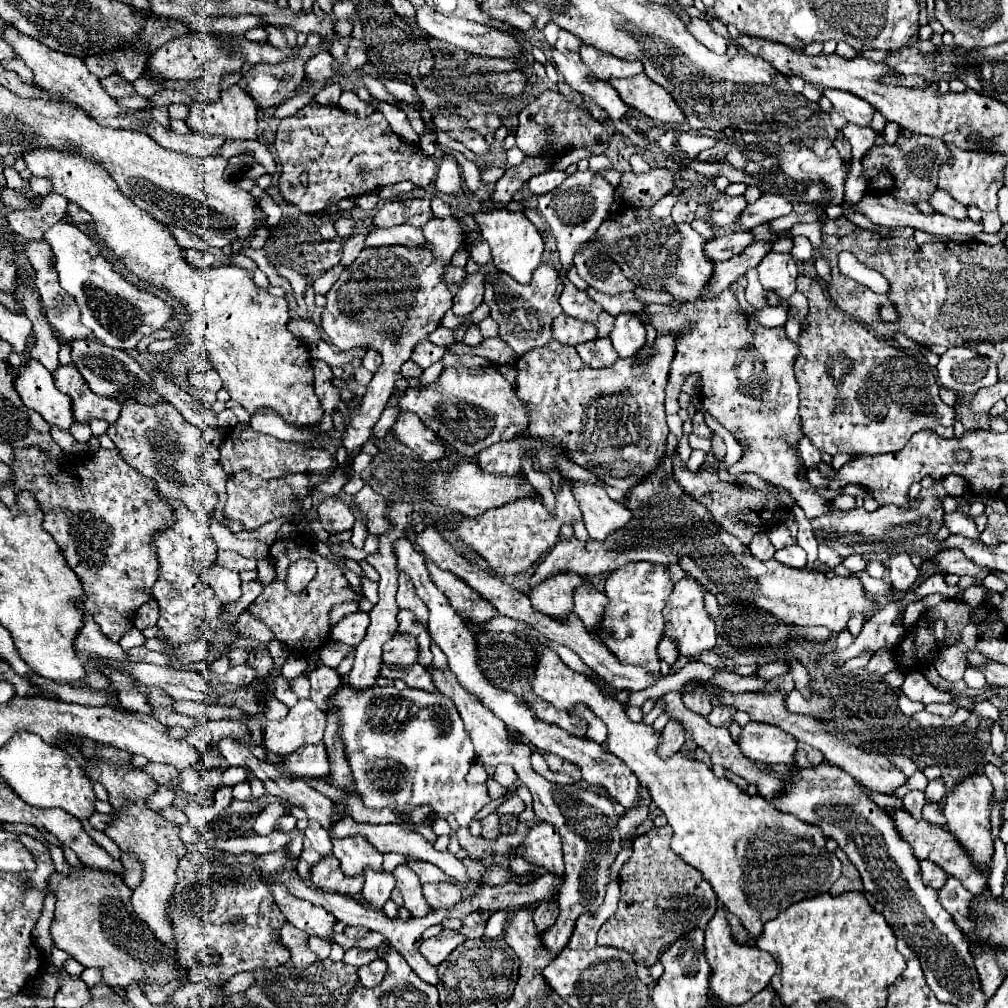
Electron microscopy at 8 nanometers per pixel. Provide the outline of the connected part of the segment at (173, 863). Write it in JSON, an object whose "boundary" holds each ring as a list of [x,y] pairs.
{"boundary":[[[144,800],[132,806],[126,806],[124,810],[116,810],[116,814],[118,814],[118,820],[112,822],[104,830],[104,834],[108,834],[108,838],[112,838],[122,852],[132,854],[142,864],[142,882],[132,894],[134,912],[148,924],[148,928],[164,946],[176,950],[174,924],[168,918],[168,902],[176,886],[178,856],[184,856],[188,848],[178,838],[178,826],[172,822],[166,822],[158,812],[150,810]]]}

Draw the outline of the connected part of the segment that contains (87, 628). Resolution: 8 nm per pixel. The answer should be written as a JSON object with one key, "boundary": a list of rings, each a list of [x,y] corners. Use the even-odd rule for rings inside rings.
{"boundary":[[[84,610],[84,626],[76,634],[74,648],[78,650],[78,658],[82,662],[96,660],[96,666],[100,666],[100,658],[112,658],[112,660],[120,660],[120,662],[126,660],[128,662],[128,656],[124,654],[124,650],[116,642],[112,642],[110,638],[106,638],[102,634],[100,626],[94,622],[92,614],[88,614],[86,610]]]}

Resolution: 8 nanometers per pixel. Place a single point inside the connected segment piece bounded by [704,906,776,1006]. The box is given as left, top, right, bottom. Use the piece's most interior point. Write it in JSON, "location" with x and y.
{"location":[739,971]}

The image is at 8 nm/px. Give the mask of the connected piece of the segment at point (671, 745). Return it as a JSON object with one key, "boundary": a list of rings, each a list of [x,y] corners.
{"boundary":[[[668,722],[668,724],[664,726],[664,730],[660,732],[662,744],[658,746],[658,756],[660,756],[660,758],[668,758],[668,756],[676,754],[676,752],[682,748],[684,740],[686,740],[684,736],[686,736],[686,734],[684,734],[684,730],[682,730],[680,724]]]}

